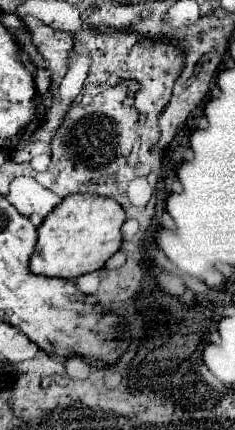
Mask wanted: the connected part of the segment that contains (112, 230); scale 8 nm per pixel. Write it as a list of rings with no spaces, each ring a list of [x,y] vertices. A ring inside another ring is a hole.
[[[68,196],[38,228],[38,244],[30,260],[30,270],[42,276],[76,280],[82,274],[104,268],[104,264],[122,246],[122,224],[126,222],[124,208],[106,196]]]

